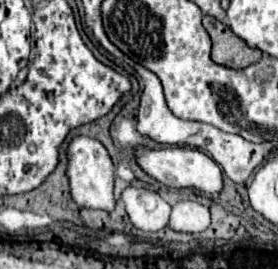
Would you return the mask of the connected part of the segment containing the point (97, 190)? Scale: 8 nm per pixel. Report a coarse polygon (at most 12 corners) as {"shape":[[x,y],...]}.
{"shape":[[90,136],[68,144],[68,188],[82,208],[112,212],[114,164]]}

